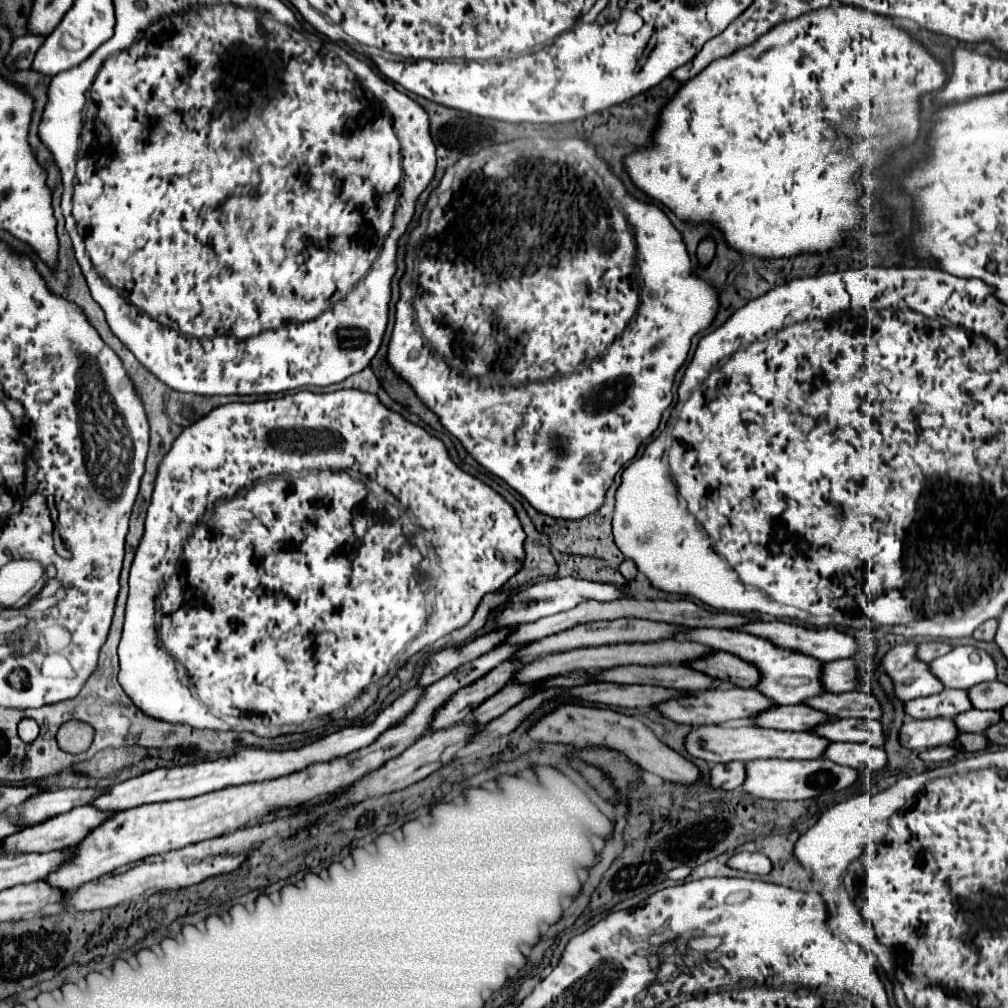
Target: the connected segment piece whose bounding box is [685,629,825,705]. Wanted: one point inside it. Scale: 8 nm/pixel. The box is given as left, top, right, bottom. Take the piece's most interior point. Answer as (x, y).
(790, 677)

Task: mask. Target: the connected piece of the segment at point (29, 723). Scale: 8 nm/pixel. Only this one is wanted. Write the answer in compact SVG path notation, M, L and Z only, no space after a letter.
M21 719L17 729L19 729L19 737L23 741L33 741L37 737L37 733L39 733L39 725L33 719Z

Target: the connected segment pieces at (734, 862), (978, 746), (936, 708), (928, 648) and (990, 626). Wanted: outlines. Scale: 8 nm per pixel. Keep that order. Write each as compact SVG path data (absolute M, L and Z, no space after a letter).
M737 853L729 859L729 867L745 871L745 873L755 873L755 875L767 875L771 871L771 861L763 853Z
M961 733L957 737L957 741L963 751L983 751L989 747L989 739L985 737L985 733L979 733L979 735L977 733Z
M943 689L937 695L919 697L905 705L905 713L913 719L931 719L931 717L957 717L963 711L973 709L967 689Z
M925 641L925 643L919 645L919 657L923 661L929 661L931 663L933 659L949 653L951 649L953 649L953 645L947 643L947 641Z
M987 619L985 623L981 623L981 625L973 631L973 637L975 637L975 639L983 639L983 641L991 641L991 639L995 637L997 625L999 625L997 619Z

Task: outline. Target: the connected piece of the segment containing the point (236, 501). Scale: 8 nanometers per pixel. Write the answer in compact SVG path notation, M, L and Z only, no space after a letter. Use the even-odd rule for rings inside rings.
M345 389L335 393L311 393L311 391L299 391L293 395L283 395L277 399L265 399L257 403L233 403L233 405L221 405L221 409L215 409L209 413L209 417L203 417L197 421L197 425L191 425L181 433L177 443L173 443L173 449L165 455L165 461L159 465L159 473L155 479L155 491L153 499L147 511L145 521L145 533L136 550L129 573L129 594L126 603L125 621L123 625L123 637L119 643L119 681L125 693L133 699L133 703L151 717L165 719L171 723L187 723L191 727L207 727L207 711L211 713L229 713L233 715L235 709L245 713L261 713L267 715L273 725L291 725L291 723L305 723L311 717L331 715L339 709L349 707L355 699L361 703L361 713L375 701L379 687L387 685L399 667L417 651L421 651L425 645L433 643L435 639L451 633L457 627L463 627L475 613L477 603L481 597L489 591L501 589L513 573L521 567L523 553L523 541L525 533L521 529L521 523L513 511L513 507L495 493L489 485L481 483L473 475L461 471L447 455L445 445L431 437L421 427L405 421L399 413L389 411L379 403L375 395L361 393L357 389ZM301 471L357 471L361 475L367 475L369 479L375 479L381 487L385 487L395 499L399 501L399 507L409 511L415 517L415 525L425 530L425 541L430 542L429 552L423 551L419 543L415 543L417 535L411 535L403 531L399 523L393 523L385 511L381 511L381 503L373 497L371 489L365 487L365 483L355 477L353 473L309 473L305 477L285 477L295 475ZM207 511L213 511L213 519L205 519ZM385 521L391 523L391 527L385 527ZM346 544L355 544L355 553L341 553ZM181 555L181 567L175 571L175 575L168 579L166 573L173 569L173 559ZM385 559L385 569L395 569L393 573L401 573L399 583L379 583L379 563ZM437 579L435 601L433 607L429 607L429 585ZM155 611L163 613L161 617L161 639L159 639ZM177 661L185 665L189 673L189 685L179 679L177 675Z

